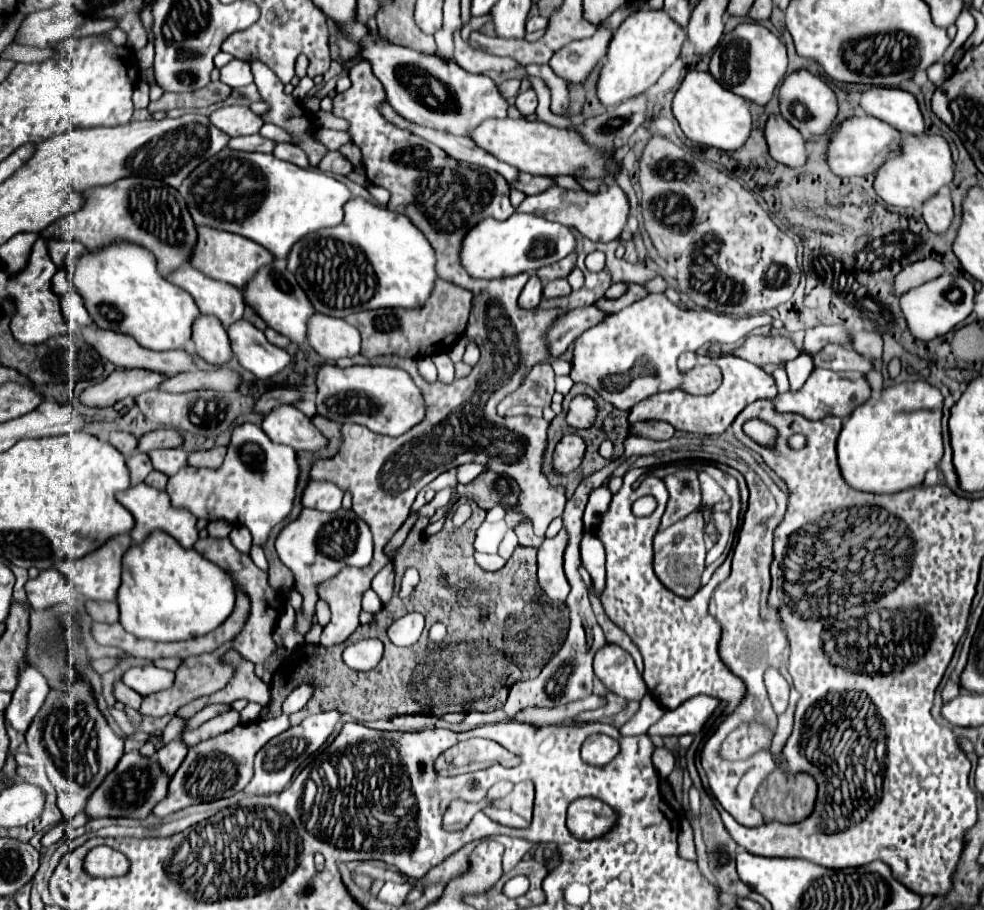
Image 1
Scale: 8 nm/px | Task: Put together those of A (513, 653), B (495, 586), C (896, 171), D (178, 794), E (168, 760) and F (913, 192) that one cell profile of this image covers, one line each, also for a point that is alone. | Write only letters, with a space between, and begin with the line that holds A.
A B
C F
D
E

